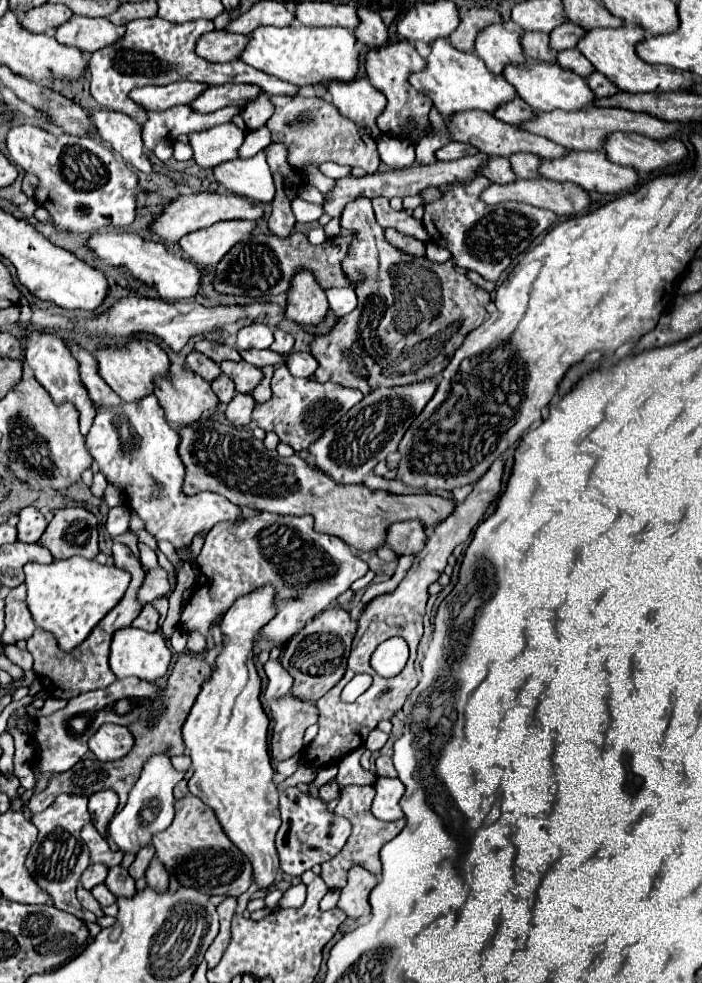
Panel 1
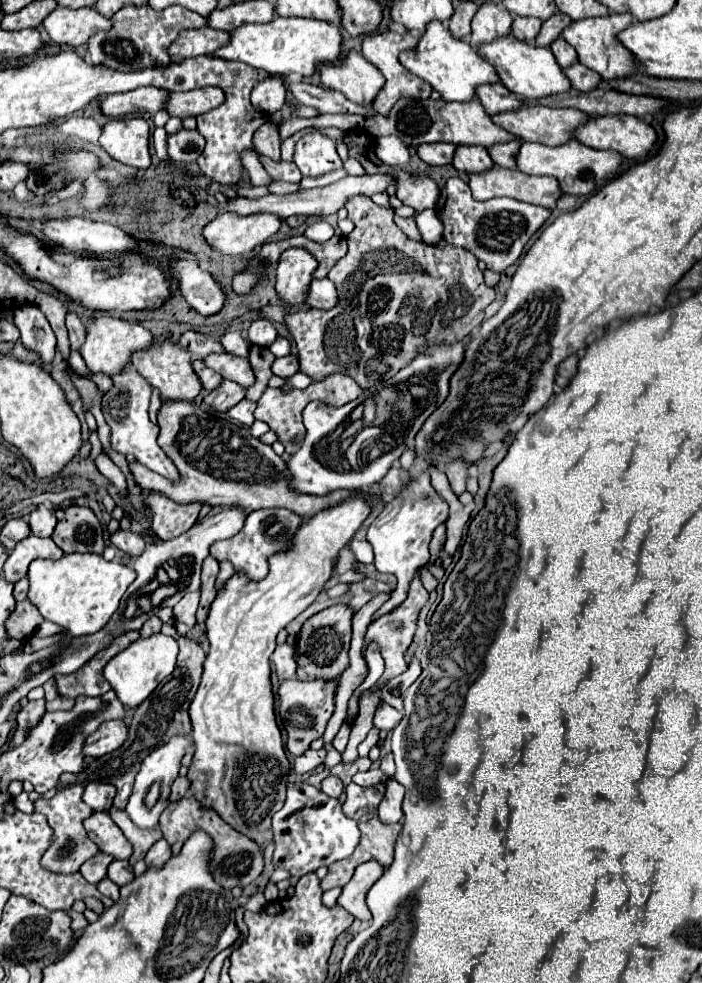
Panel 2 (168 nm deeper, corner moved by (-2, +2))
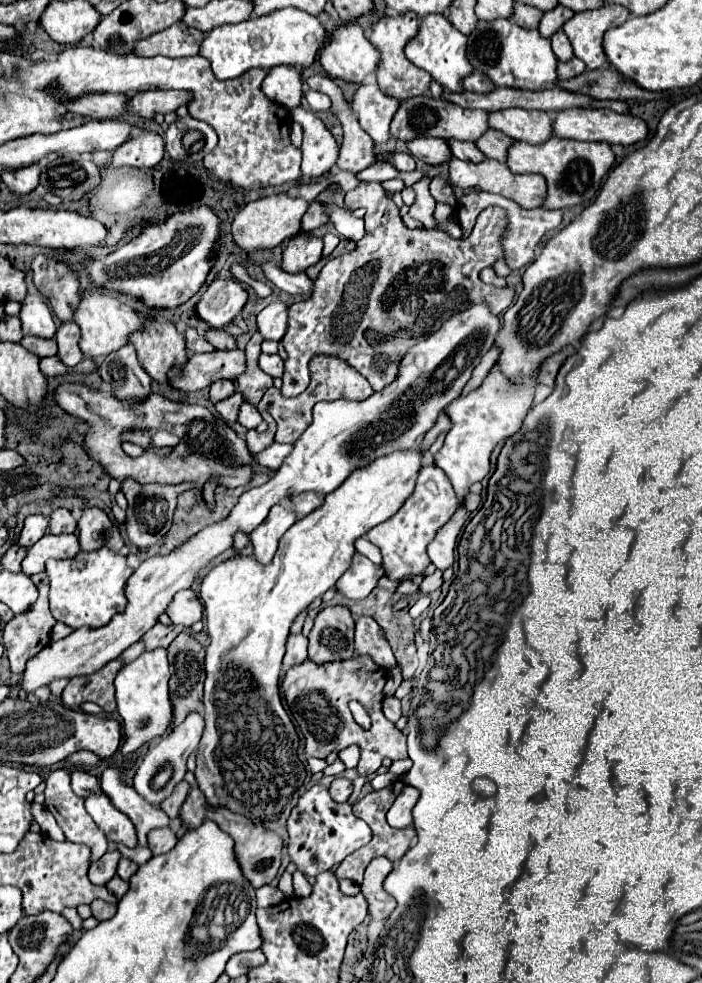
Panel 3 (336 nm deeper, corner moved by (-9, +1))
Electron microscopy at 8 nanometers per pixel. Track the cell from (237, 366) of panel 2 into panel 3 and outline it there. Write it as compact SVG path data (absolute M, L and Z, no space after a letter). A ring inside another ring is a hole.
M213 350L209 354L193 354L181 368L171 368L167 384L183 392L195 392L223 378L235 380L239 374L243 374L243 350Z

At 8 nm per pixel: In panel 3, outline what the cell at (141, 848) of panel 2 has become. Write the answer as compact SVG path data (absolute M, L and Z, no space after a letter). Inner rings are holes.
M135 758L123 762L121 766L109 766L103 770L99 782L101 782L101 790L111 798L111 802L131 818L131 822L137 828L137 838L139 838L139 846L147 846L147 832L153 828L161 828L161 826L169 826L169 818L167 814L163 814L163 810L151 806L149 802L145 802L137 790L133 786L127 784L125 774L133 768Z

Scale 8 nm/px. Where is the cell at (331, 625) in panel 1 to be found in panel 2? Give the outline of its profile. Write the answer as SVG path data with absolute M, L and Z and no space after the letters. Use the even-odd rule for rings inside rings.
M332 605L316 613L302 625L296 639L296 663L298 663L300 681L310 681L310 679L334 681L344 673L344 669L348 667L352 615L354 611L348 605Z

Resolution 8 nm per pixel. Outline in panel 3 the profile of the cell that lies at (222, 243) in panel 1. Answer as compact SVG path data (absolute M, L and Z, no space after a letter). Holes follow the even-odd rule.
M285 192L249 202L243 210L239 210L239 214L233 220L233 238L247 252L253 252L259 248L275 248L287 236L297 234L301 230L301 218L303 218L307 206L309 206L307 200L291 198Z

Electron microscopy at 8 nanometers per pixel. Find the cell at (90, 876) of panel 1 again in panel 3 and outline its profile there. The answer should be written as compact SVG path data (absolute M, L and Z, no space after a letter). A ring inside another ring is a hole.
M109 850L107 854L103 854L103 858L99 858L97 862L91 862L89 880L93 884L99 884L99 886L109 882L109 878L113 878L115 872L117 872L119 858L121 858L121 854L117 850Z

